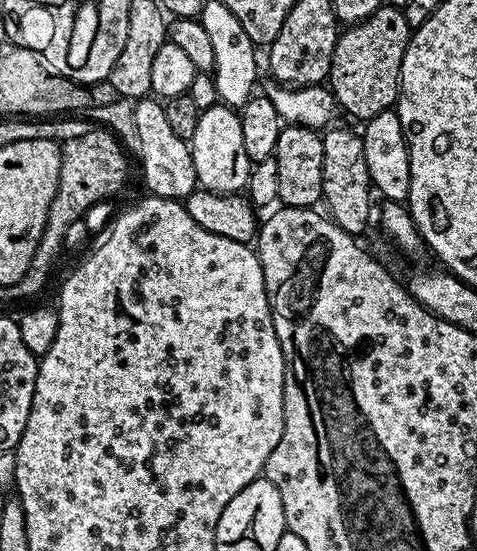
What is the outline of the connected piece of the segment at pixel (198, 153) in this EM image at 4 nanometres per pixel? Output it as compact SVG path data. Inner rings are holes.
M218 102L213 108L202 111L199 126L191 141L197 183L211 193L240 193L249 183L251 161L243 146L241 117L234 109Z

